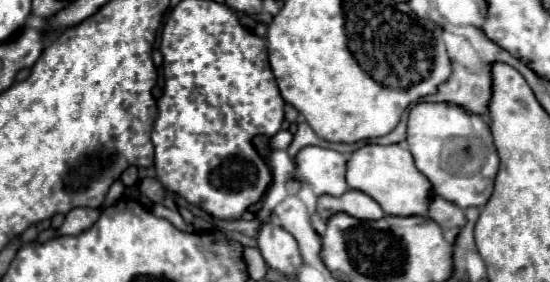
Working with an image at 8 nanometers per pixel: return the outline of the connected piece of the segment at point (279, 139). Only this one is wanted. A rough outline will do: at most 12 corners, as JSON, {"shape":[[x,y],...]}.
{"shape":[[279,131],[269,139],[273,151],[287,149],[293,135]]}

